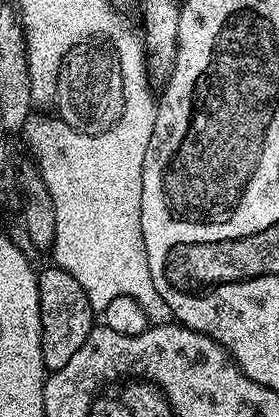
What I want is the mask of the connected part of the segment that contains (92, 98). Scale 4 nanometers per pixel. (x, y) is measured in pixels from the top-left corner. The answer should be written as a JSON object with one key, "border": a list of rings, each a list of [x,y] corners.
{"border":[[[88,41],[77,42],[70,53],[59,60],[60,72],[56,75],[56,111],[58,118],[74,130],[97,135],[118,121],[124,108],[124,82],[122,69],[115,54],[107,46],[91,47]]]}

